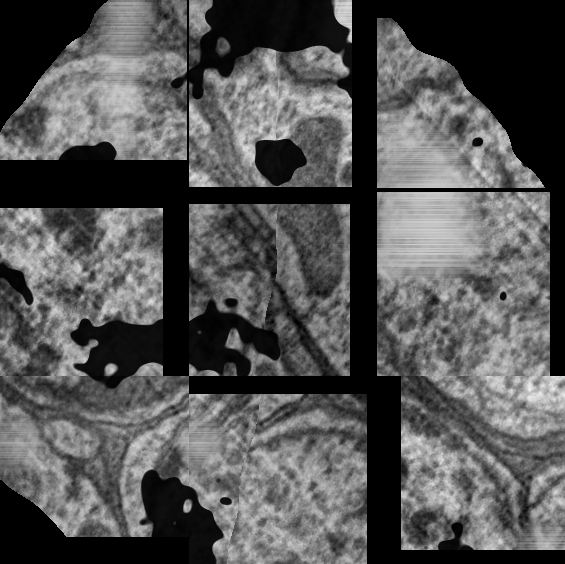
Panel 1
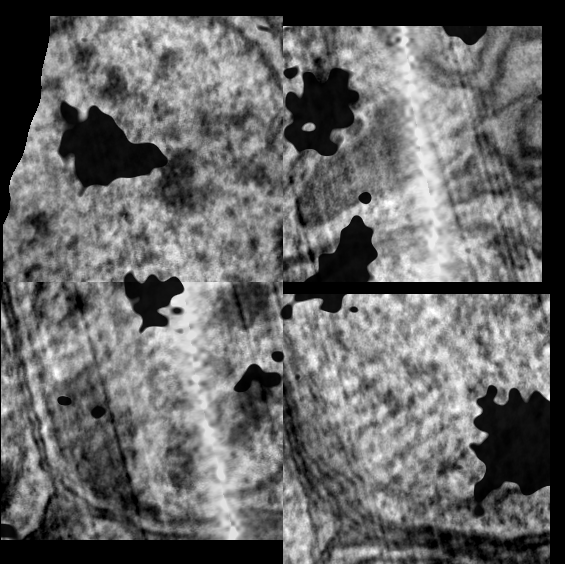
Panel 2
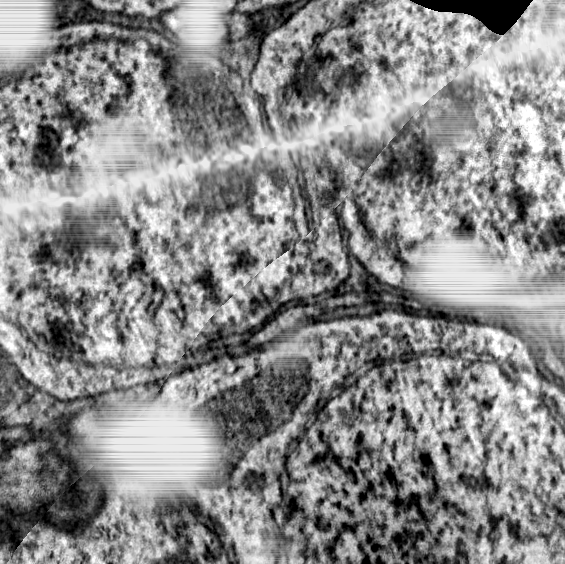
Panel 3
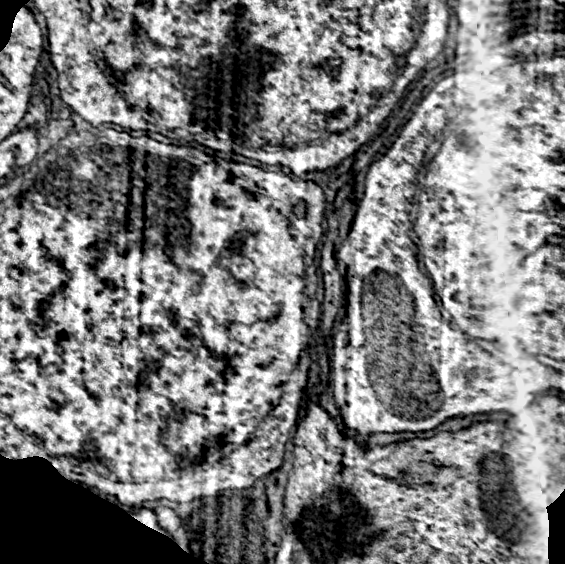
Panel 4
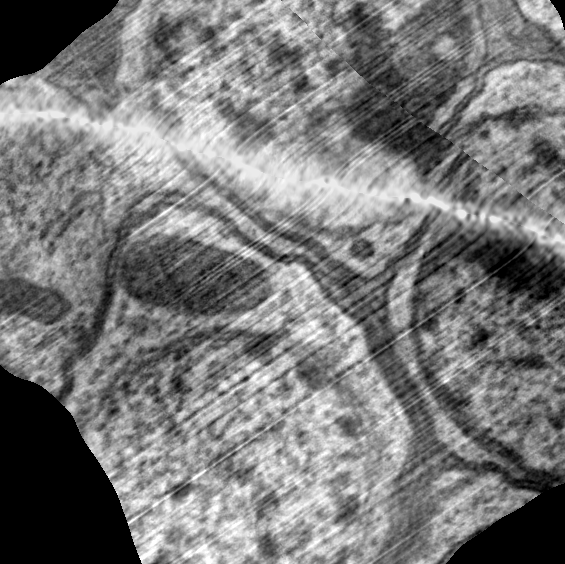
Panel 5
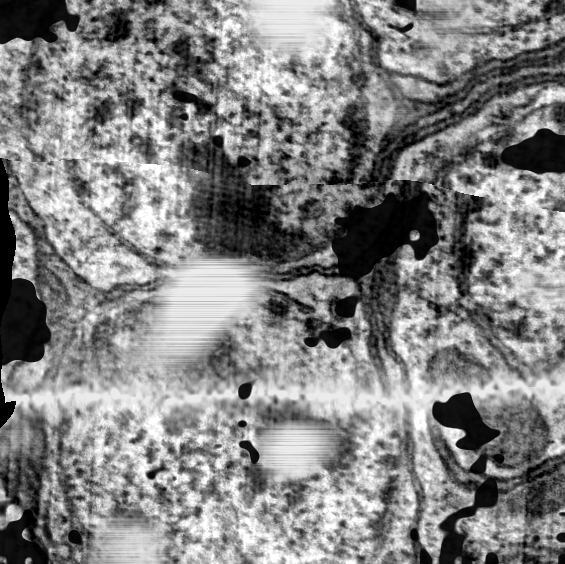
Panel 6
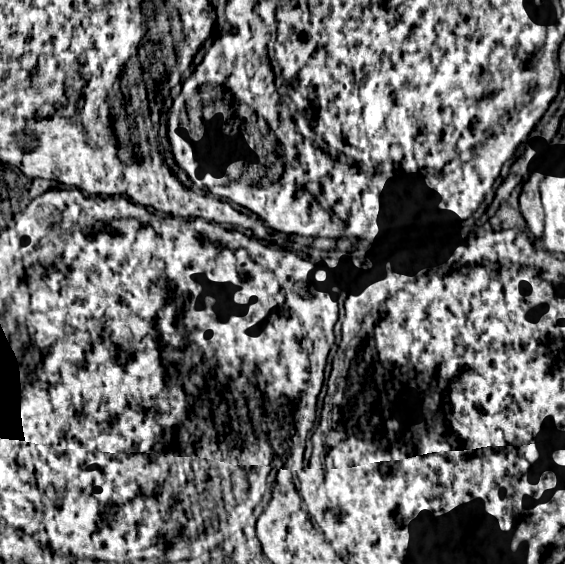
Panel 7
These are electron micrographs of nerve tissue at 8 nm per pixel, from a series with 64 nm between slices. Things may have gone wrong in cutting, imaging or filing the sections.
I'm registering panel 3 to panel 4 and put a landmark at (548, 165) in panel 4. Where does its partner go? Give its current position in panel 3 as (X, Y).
(459, 481)

